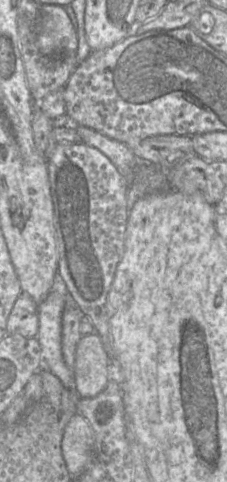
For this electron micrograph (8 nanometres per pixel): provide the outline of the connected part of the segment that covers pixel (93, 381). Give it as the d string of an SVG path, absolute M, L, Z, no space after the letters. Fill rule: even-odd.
M97 334L81 337L73 370L75 392L80 398L93 398L105 389L109 380L110 358Z

